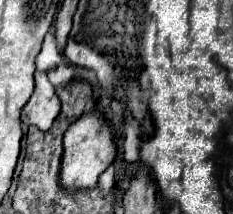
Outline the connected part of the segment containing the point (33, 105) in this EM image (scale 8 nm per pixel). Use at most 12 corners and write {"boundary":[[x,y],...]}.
{"boundary":[[36,71],[36,89],[22,109],[22,123],[48,131],[60,99],[46,73]]}

